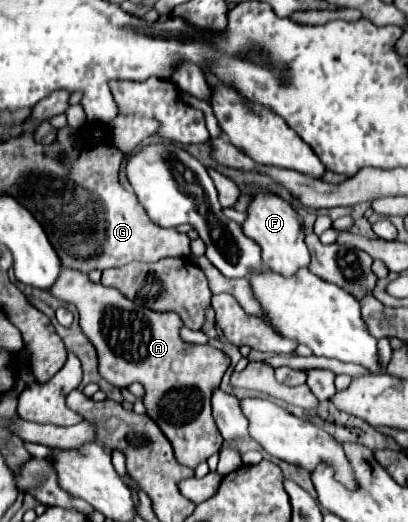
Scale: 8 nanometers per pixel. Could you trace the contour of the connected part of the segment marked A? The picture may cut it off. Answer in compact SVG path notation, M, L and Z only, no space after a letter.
M62 269L52 293L78 307L82 331L98 351L100 377L116 387L140 383L146 389L146 411L172 443L178 463L196 469L210 455L220 451L224 439L212 419L210 397L230 367L228 355L210 345L182 341L178 335L182 319L174 315L174 311L150 311L126 299L116 289L92 283L88 275L80 271Z

